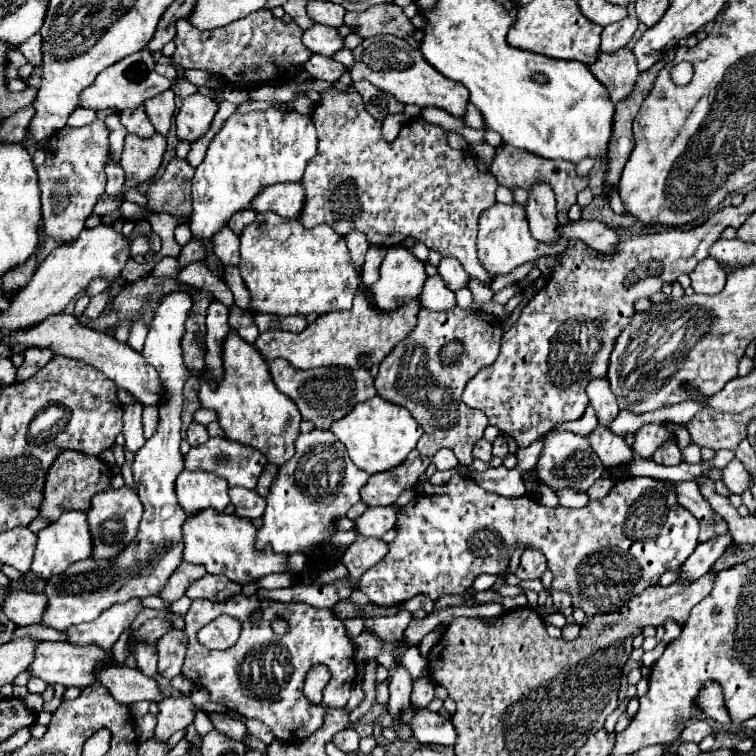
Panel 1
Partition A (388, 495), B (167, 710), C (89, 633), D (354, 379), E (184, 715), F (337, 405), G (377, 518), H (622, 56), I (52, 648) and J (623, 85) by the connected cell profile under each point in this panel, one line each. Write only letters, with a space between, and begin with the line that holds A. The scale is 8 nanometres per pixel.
A
B E
C
D F
G
H J
I

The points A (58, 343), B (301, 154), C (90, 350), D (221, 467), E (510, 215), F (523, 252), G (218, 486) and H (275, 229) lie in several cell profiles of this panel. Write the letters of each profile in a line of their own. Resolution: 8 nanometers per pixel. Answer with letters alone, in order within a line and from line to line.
A C
B
D
E F
G
H

